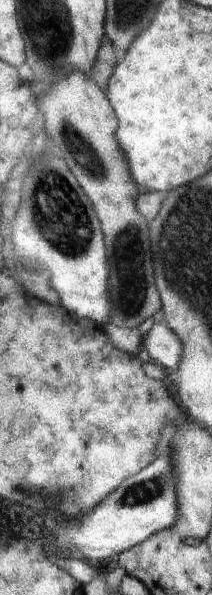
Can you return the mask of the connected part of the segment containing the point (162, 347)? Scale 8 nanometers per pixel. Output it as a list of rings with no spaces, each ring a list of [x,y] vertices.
[[[156,323],[146,337],[146,350],[160,365],[178,369],[184,353],[184,343],[166,323]]]

